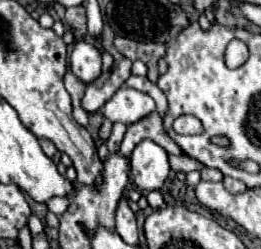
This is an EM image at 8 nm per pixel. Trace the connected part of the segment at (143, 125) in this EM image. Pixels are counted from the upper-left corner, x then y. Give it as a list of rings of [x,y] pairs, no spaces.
[[[155,112],[155,114],[149,114],[147,118],[135,122],[135,124],[129,124],[127,126],[127,132],[125,132],[125,138],[121,142],[121,148],[119,152],[129,158],[133,148],[141,142],[141,140],[153,140],[157,142],[159,146],[163,146],[169,154],[181,154],[181,148],[167,136],[167,132],[163,130],[163,122],[161,122],[161,116]]]

